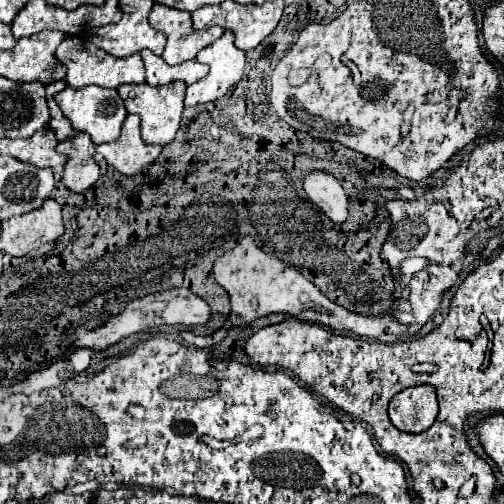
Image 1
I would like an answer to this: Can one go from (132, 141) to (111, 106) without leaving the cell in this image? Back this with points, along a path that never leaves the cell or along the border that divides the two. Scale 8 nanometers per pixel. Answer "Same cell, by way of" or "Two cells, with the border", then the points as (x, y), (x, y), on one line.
Two cells, with the border (96, 145), (105, 144), (117, 140), (120, 137), (124, 120), (126, 119), (126, 116), (129, 113)

